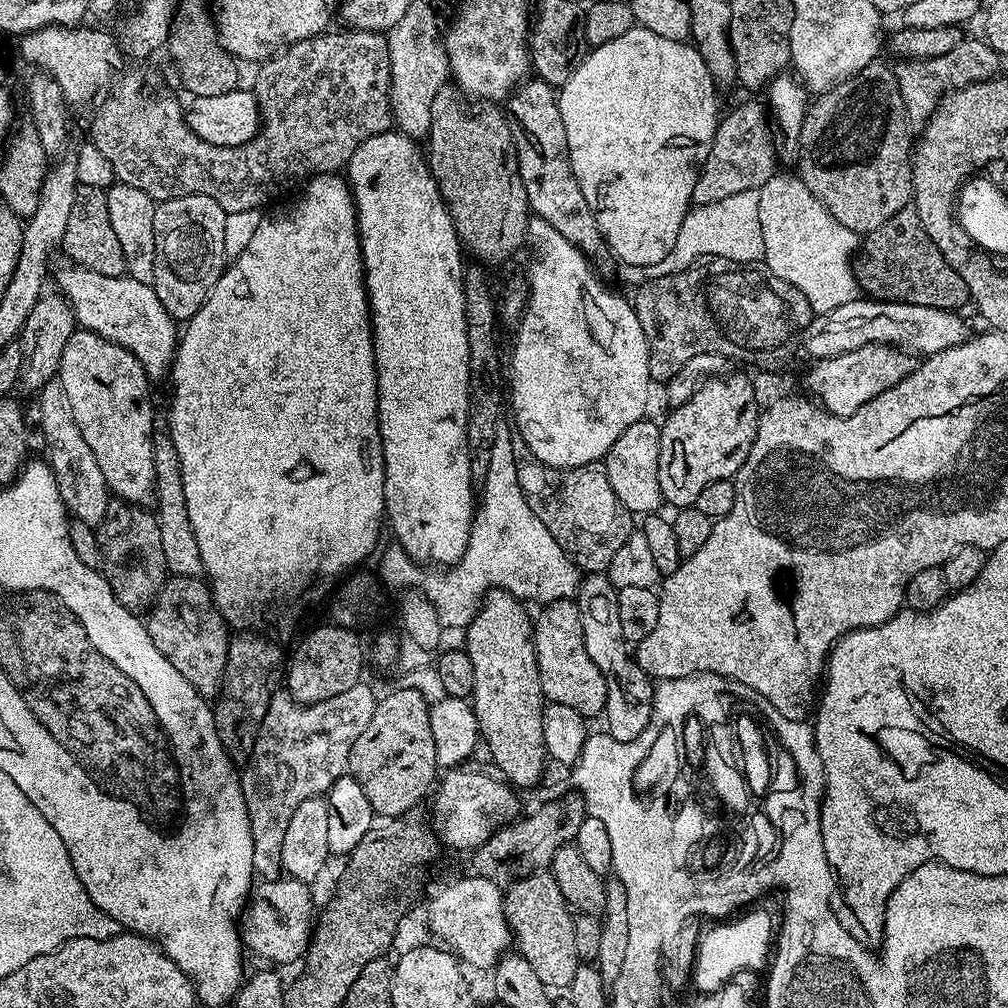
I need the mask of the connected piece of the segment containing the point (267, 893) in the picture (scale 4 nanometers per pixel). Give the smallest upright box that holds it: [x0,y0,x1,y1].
[239,878,314,965]

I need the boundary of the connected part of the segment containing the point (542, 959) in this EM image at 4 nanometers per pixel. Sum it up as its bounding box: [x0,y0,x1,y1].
[503,870,582,990]

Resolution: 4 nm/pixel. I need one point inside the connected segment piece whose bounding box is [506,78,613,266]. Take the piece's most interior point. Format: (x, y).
(553, 194)

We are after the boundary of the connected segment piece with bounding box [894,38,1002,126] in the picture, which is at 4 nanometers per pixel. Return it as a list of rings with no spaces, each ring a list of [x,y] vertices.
[[[966,38],[958,42],[958,46],[950,50],[950,54],[941,54],[939,58],[899,61],[894,71],[909,125],[927,124],[941,96],[945,96],[947,92],[953,92],[956,88],[965,88],[974,82],[993,79],[999,73],[996,71],[1000,68],[1000,60],[1002,60],[1001,53],[993,50],[983,39]]]

